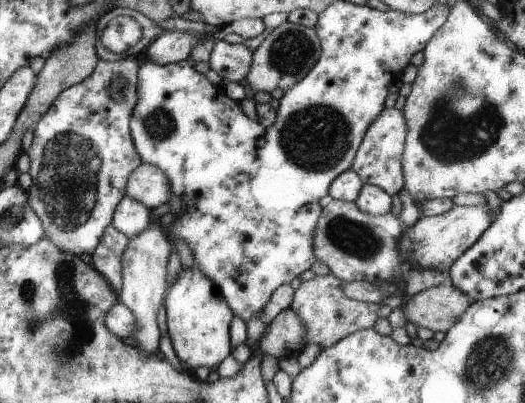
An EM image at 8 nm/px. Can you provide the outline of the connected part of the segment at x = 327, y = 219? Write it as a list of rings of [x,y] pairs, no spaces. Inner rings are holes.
[[[331,200],[325,207],[321,207],[320,215],[312,232],[312,251],[314,257],[322,261],[328,267],[330,273],[335,278],[341,279],[344,283],[360,280],[373,282],[376,279],[392,283],[391,279],[398,271],[403,271],[404,267],[408,268],[402,265],[403,262],[395,248],[397,239],[402,231],[400,223],[390,212],[373,216],[362,213],[354,202]]]

